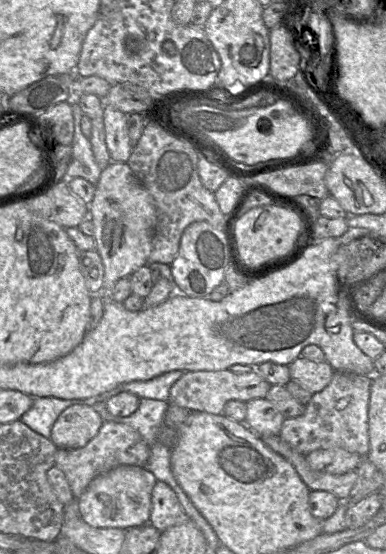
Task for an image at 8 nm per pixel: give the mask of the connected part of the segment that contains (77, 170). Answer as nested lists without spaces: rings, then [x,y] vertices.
[[[71,101],[74,118],[74,137],[72,141],[72,160],[66,171],[66,179],[81,177],[96,186],[102,168],[95,160],[90,139],[81,130],[81,119],[84,115],[77,101]]]

